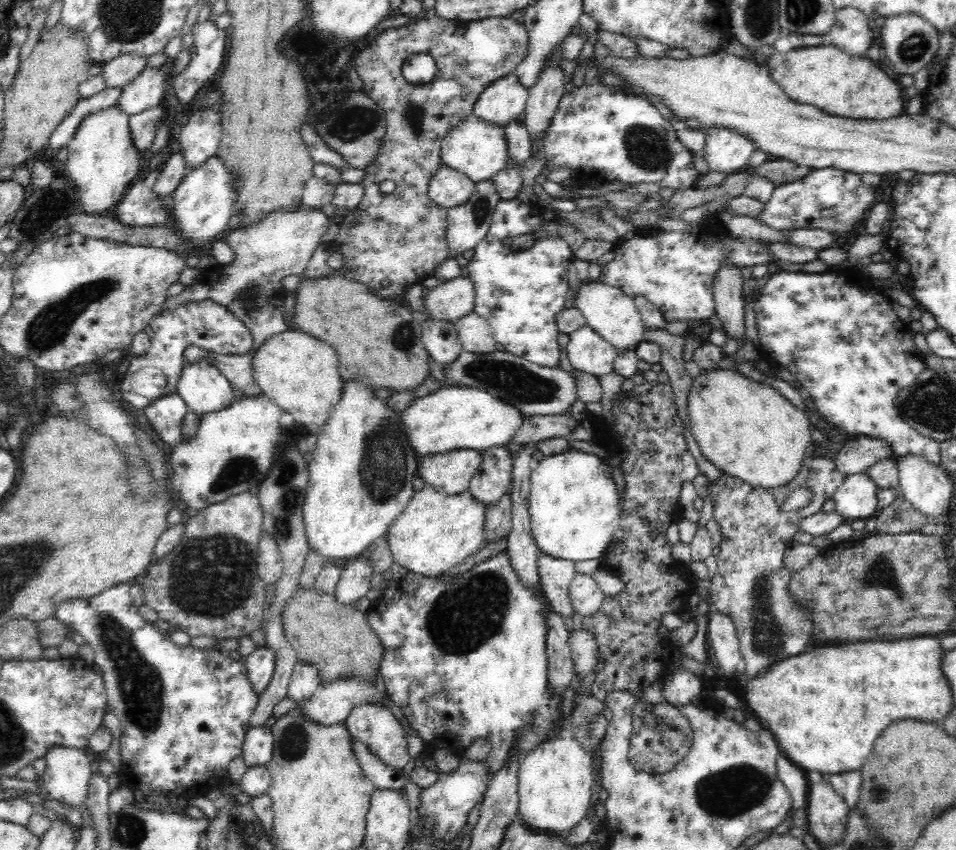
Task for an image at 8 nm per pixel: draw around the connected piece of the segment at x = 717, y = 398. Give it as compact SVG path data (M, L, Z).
M720 369L720 370L707 370L704 374L700 374L693 378L692 386L689 388L687 398L687 409L689 416L689 428L693 433L693 437L696 439L698 446L705 456L706 460L713 463L723 475L734 476L736 479L742 480L744 483L748 483L750 486L762 487L762 488L776 488L777 486L784 486L794 479L794 476L798 475L800 468L803 467L804 452L806 448L812 444L813 440L810 438L810 424L806 413L802 410L798 410L791 402L788 402L784 396L779 392L776 392L771 386L756 382L755 380L745 377L742 373L739 373L734 369Z

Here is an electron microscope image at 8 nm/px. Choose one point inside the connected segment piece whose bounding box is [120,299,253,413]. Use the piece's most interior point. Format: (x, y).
(211, 326)

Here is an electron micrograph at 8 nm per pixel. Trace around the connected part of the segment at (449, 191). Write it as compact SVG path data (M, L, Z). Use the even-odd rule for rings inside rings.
M440 164L438 172L428 184L428 195L438 206L448 209L464 204L474 193L476 184L462 172Z

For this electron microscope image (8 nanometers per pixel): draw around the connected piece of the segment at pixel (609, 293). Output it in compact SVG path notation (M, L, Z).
M595 280L581 284L575 298L576 307L580 309L586 323L596 331L601 338L612 344L620 352L628 352L628 348L636 348L644 341L644 323L635 302L617 288L598 284Z

